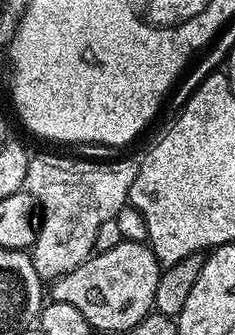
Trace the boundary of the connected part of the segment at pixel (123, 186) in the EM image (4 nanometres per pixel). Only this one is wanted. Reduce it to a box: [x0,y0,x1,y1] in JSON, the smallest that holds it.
[25,157,139,281]

